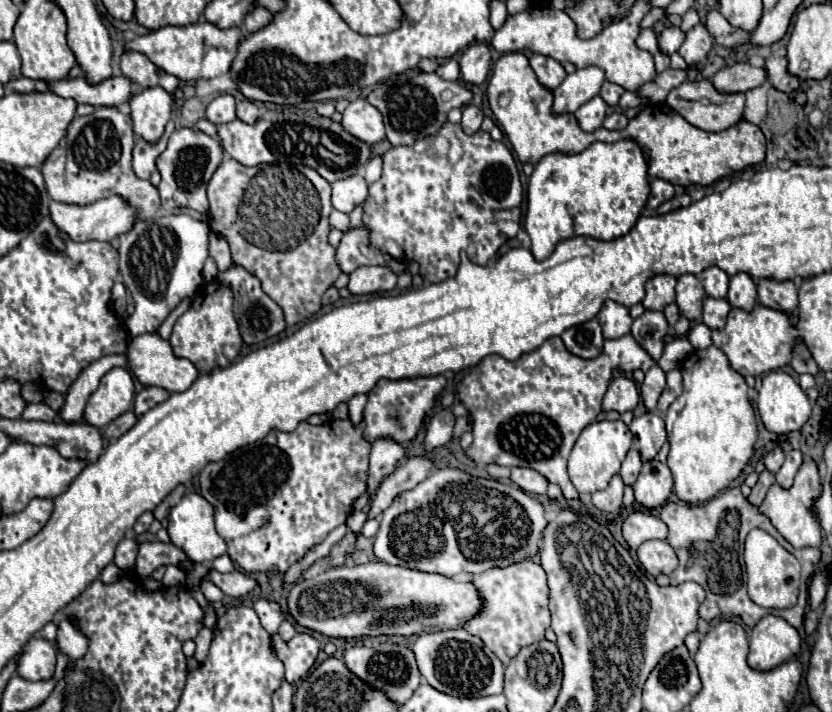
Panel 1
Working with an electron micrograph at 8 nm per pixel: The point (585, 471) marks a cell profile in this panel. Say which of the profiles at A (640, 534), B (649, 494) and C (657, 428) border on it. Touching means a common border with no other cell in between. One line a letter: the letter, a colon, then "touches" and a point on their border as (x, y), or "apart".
A: apart
B: apart
C: touches (631, 434)

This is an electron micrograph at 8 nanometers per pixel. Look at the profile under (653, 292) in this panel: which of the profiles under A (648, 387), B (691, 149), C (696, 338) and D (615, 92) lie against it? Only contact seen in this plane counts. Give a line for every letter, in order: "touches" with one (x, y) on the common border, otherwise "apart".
A: apart
B: apart
C: apart
D: apart

